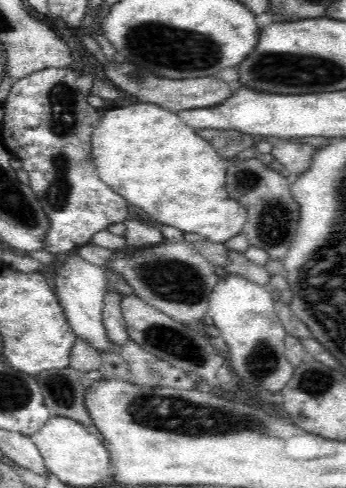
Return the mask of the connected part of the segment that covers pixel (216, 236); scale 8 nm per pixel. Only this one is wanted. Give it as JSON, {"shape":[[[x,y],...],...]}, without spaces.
{"shape":[[[139,102],[108,110],[92,132],[91,154],[101,180],[130,207],[147,213],[158,225],[164,224],[179,229],[184,235],[194,234],[212,243],[223,244],[238,236],[246,224],[245,207],[225,191],[227,160],[169,109]]]}

